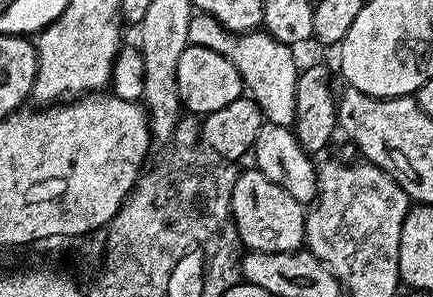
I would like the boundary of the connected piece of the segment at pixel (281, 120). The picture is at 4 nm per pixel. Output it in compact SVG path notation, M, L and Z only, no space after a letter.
M218 27L216 53L232 61L240 73L243 88L249 93L260 109L262 118L267 123L291 128L296 111L296 85L300 74L294 57L295 51L289 44L276 41L265 30L234 32Z

